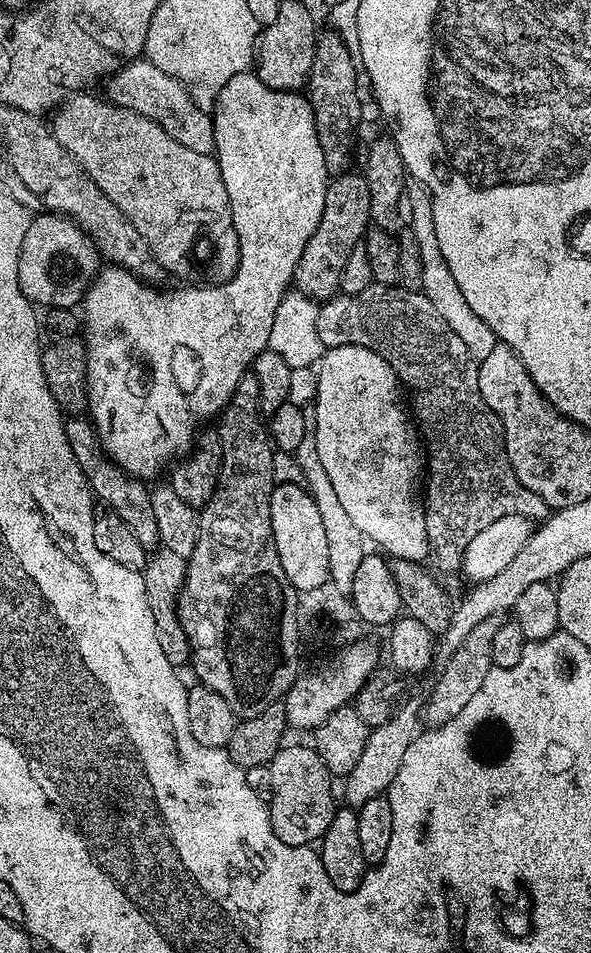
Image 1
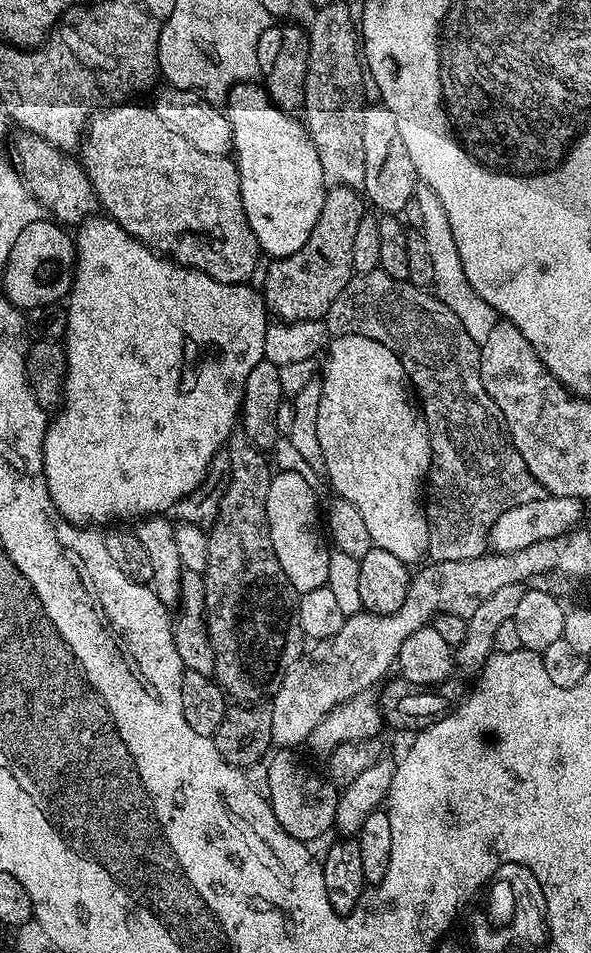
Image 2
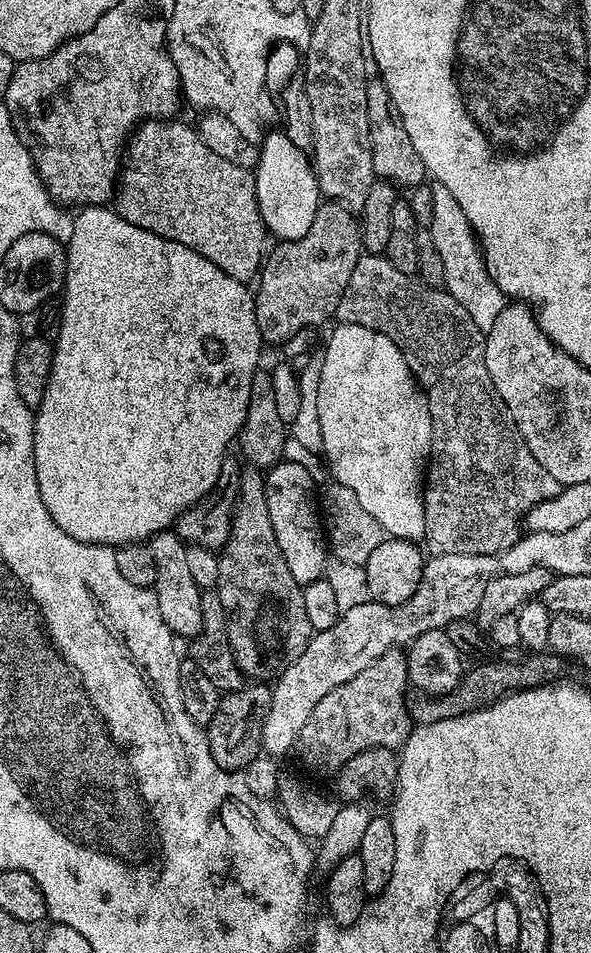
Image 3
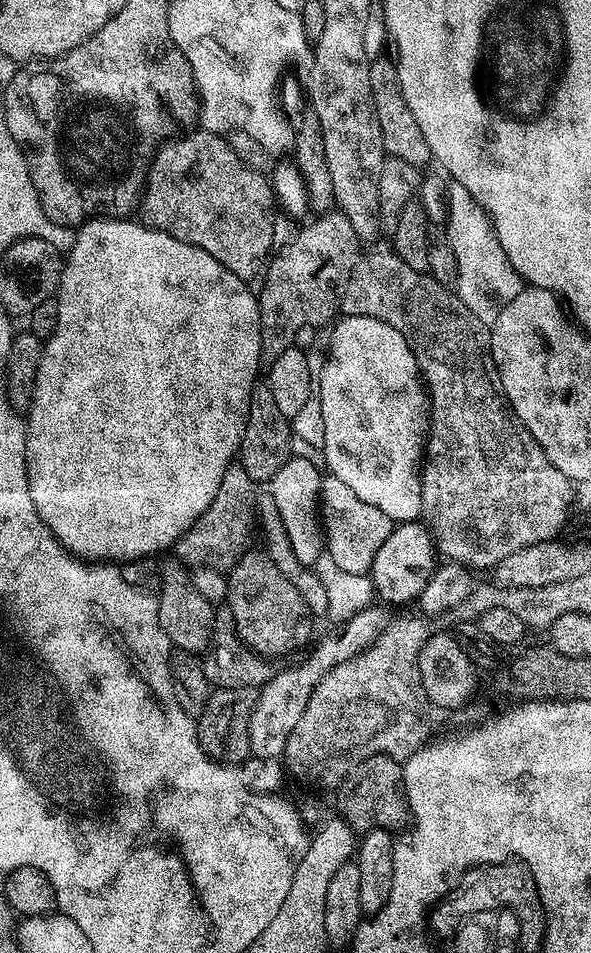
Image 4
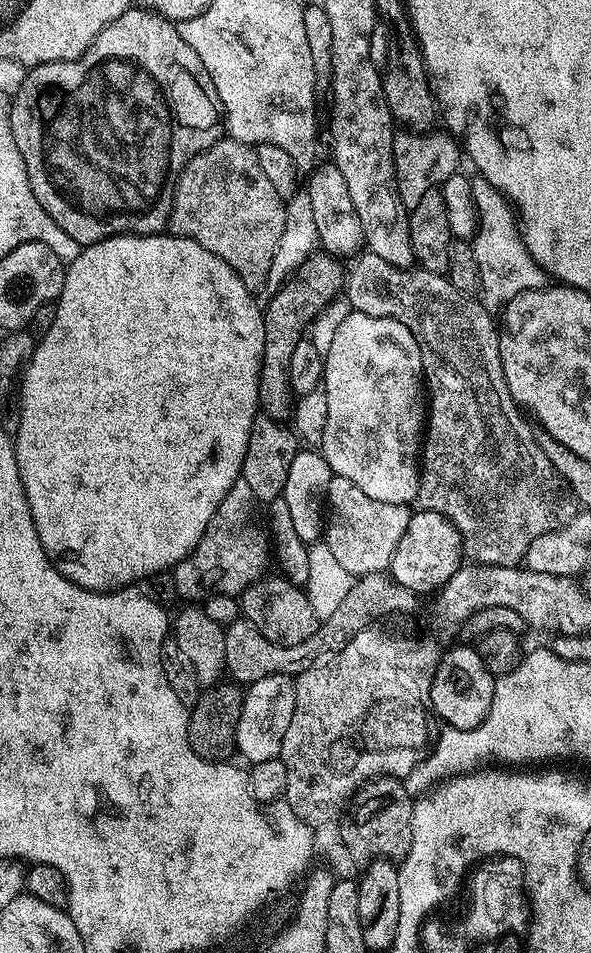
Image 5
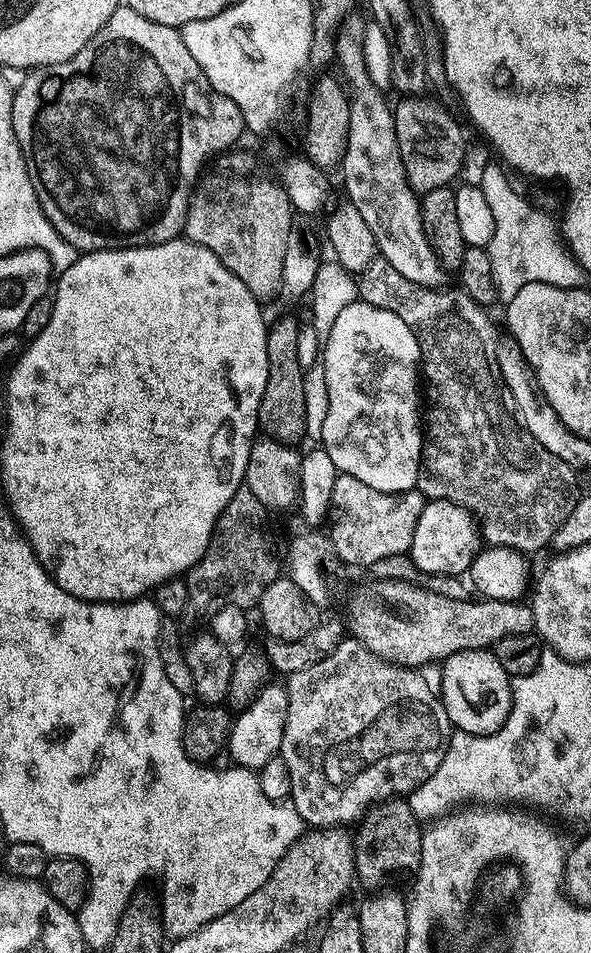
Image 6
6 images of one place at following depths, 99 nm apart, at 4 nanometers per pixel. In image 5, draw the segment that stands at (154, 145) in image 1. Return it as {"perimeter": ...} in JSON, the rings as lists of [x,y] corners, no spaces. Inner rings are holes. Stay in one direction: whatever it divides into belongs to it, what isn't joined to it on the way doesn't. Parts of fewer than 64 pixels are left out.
{"perimeter":[[[222,138],[218,142],[214,142],[214,146],[210,146],[206,151],[191,156],[184,169],[180,171],[179,176],[176,178],[176,186],[172,190],[172,209],[168,215],[168,228],[171,235],[185,236],[187,240],[198,242],[203,248],[210,250],[210,254],[222,258],[222,262],[226,262],[226,266],[230,266],[230,270],[234,270],[234,274],[238,274],[238,278],[242,278],[242,282],[249,290],[260,290],[263,289],[267,274],[270,272],[275,251],[279,249],[278,242],[286,219],[285,201],[285,197],[280,196],[278,190],[274,190],[270,178],[266,178],[266,170],[262,170],[262,166],[258,162],[255,147],[231,138]]]}

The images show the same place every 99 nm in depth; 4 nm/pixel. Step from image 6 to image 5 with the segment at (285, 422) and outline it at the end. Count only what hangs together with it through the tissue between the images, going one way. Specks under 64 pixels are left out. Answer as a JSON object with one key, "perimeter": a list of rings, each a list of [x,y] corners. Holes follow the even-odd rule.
{"perimeter":[[[323,250],[312,252],[298,265],[295,273],[285,280],[263,309],[266,342],[262,346],[258,394],[260,408],[275,420],[283,421],[294,407],[294,395],[288,385],[288,367],[294,348],[309,331],[309,325],[315,317],[337,299],[335,296],[339,292],[341,295],[345,291],[346,268],[340,264],[343,263],[337,257]]]}

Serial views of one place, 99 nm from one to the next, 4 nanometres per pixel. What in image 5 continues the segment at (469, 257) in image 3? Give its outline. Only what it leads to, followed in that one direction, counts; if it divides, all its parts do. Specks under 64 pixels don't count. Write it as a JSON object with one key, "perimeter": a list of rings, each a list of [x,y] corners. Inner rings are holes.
{"perimeter":[[[478,174],[471,177],[471,184],[478,221],[475,235],[470,240],[478,270],[478,299],[487,312],[496,314],[519,292],[545,287],[546,274],[524,249],[517,217],[504,196]]]}

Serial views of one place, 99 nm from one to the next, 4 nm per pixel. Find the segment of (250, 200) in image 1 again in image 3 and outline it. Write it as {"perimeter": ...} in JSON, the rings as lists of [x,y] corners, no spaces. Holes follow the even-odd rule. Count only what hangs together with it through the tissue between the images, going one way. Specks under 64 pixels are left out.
{"perimeter":[[[283,132],[267,133],[260,146],[259,162],[254,170],[256,178],[256,200],[263,216],[265,228],[280,239],[297,240],[310,230],[314,216],[322,202],[322,193],[317,186],[315,167],[309,155]],[[84,206],[79,209],[80,213],[75,213],[72,225],[74,226],[74,234],[70,234],[70,238],[66,241],[66,274],[64,275],[64,286],[62,289],[62,307],[61,307],[61,330],[52,350],[52,369],[50,370],[50,378],[46,382],[46,390],[39,408],[35,409],[34,419],[34,466],[36,467],[36,477],[38,478],[38,490],[42,502],[46,506],[46,510],[50,510],[50,518],[54,518],[54,522],[58,522],[58,526],[62,526],[62,530],[66,530],[66,534],[70,534],[70,538],[78,538],[78,542],[86,542],[87,544],[106,544],[109,546],[119,546],[121,544],[138,544],[147,542],[152,537],[157,536],[160,532],[167,532],[175,525],[176,520],[193,504],[197,504],[199,500],[204,499],[212,488],[218,482],[218,474],[222,470],[222,462],[225,456],[229,455],[231,446],[239,437],[240,432],[244,428],[246,422],[246,410],[250,406],[250,386],[254,374],[261,367],[260,364],[260,348],[262,349],[262,341],[260,331],[258,330],[258,318],[256,317],[256,302],[253,293],[250,291],[249,285],[242,280],[230,278],[230,274],[226,274],[222,270],[218,270],[218,266],[214,266],[214,262],[210,262],[202,254],[198,254],[194,250],[190,250],[186,246],[182,246],[173,240],[162,238],[153,232],[142,230],[138,225],[126,222],[111,207],[108,206]]]}

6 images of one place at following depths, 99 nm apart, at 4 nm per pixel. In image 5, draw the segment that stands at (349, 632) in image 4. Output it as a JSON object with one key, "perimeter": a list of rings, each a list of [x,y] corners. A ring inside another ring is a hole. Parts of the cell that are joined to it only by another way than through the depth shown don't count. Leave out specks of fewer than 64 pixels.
{"perimeter":[[[287,674],[264,676],[251,683],[244,692],[242,716],[239,718],[236,748],[251,765],[277,759],[282,739],[294,714],[297,701],[295,679]]]}

